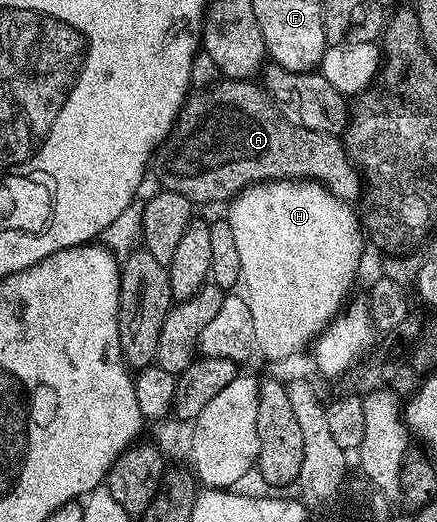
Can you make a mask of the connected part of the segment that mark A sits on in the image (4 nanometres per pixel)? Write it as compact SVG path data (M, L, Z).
M223 78L211 82L206 89L187 94L174 128L152 156L153 174L154 171L158 174L165 190L180 193L194 205L214 203L217 199L229 201L251 183L271 179L312 179L327 187L333 195L346 197L349 193L350 187L346 184L348 156L337 134L298 126L279 110L257 82Z

